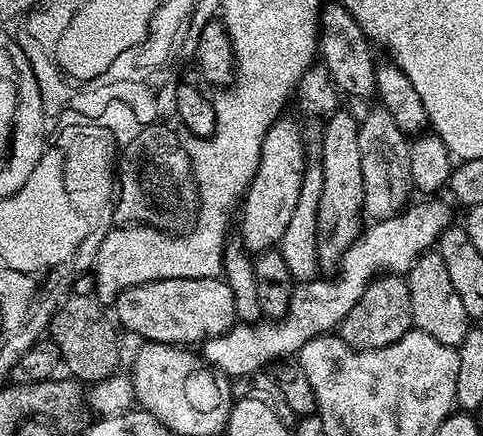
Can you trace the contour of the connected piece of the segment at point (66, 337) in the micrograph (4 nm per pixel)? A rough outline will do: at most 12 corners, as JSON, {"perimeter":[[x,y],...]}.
{"perimeter":[[79,275],[49,317],[62,368],[80,383],[116,376],[119,337]]}

